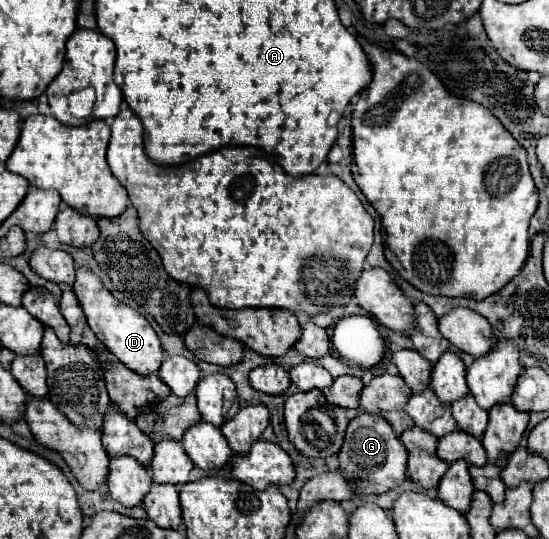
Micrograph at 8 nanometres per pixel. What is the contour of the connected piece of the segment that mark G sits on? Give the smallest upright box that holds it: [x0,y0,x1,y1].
[339,410,407,494]

